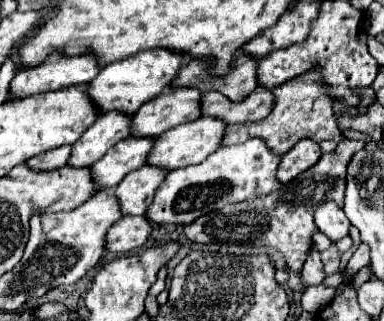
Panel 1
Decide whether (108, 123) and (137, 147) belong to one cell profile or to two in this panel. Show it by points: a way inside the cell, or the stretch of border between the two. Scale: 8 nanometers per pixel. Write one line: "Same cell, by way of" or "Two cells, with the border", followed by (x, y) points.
Two cells, with the border (91, 167), (97, 160), (103, 158), (112, 147), (115, 147), (115, 144), (131, 136)

